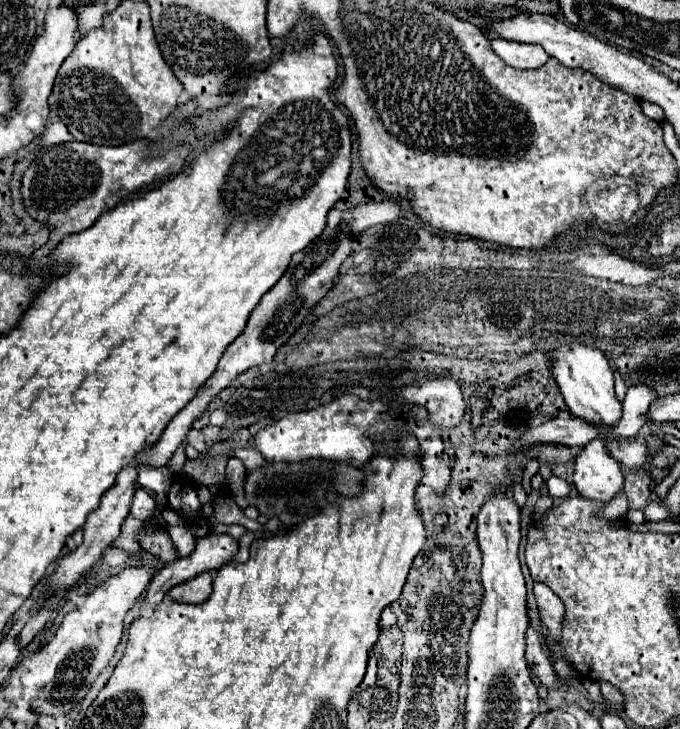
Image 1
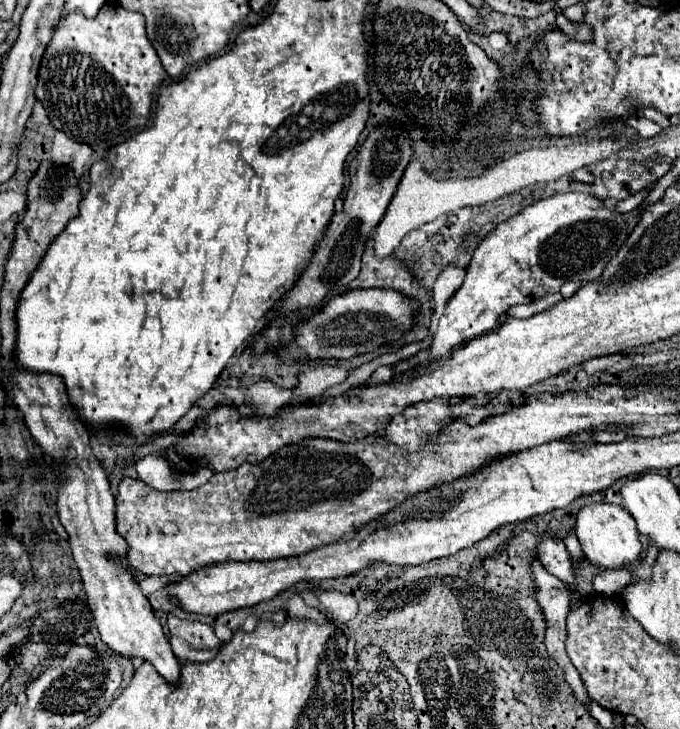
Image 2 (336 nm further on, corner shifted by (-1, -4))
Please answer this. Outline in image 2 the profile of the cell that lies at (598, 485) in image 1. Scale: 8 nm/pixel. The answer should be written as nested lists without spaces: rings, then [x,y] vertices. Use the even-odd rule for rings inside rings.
[[[588,504],[578,512],[576,520],[576,536],[582,544],[584,556],[590,564],[600,570],[628,570],[632,574],[630,584],[644,582],[652,578],[654,560],[642,560],[642,544],[638,540],[636,522],[622,506],[614,504]]]

